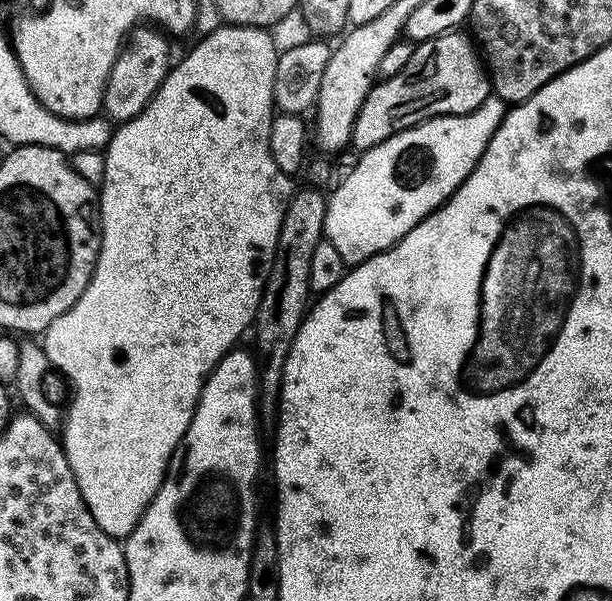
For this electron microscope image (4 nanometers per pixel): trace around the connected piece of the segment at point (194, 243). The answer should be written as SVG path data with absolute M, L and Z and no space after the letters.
M223 25L217 27L212 33L201 36L197 41L198 44L183 57L182 60L175 62L170 68L170 72L164 77L164 81L160 85L160 89L152 97L152 101L139 115L134 119L129 119L124 124L124 129L119 130L116 135L116 146L113 148L114 159L118 163L122 163L126 159L126 167L114 167L114 165L107 166L106 179L100 184L100 226L102 228L102 248L98 254L98 264L94 266L92 277L88 281L88 285L84 289L84 293L76 301L76 305L72 305L72 309L68 309L64 313L60 313L60 317L56 317L56 321L52 321L52 325L48 325L48 329L44 333L44 346L48 357L52 361L52 365L57 367L59 372L72 384L72 398L68 403L68 410L64 420L64 426L60 431L60 442L62 447L66 450L68 457L68 465L72 469L72 473L76 477L76 485L80 485L80 493L84 497L84 501L88 505L88 509L92 513L92 517L96 517L96 525L100 525L100 529L104 529L104 533L108 533L112 538L124 541L132 533L132 529L136 529L136 525L140 521L140 517L145 513L147 505L152 501L152 497L160 489L162 478L166 475L166 466L170 463L170 458L174 455L174 451L178 447L179 441L184 437L184 433L188 429L188 425L194 416L196 405L202 396L202 386L206 383L206 379L212 372L214 366L223 359L229 351L235 350L239 346L238 338L242 334L251 330L254 318L256 317L256 309L260 305L260 297L262 290L266 284L266 275L270 272L270 263L274 260L276 253L276 241L280 237L280 225L284 221L284 213L286 206L290 203L292 194L291 180L283 171L276 165L276 161L272 161L272 149L268 145L268 137L272 129L272 121L276 114L276 104L274 102L274 78L276 77L276 65L278 64L278 56L280 54L279 48L274 48L274 39L270 36L271 32L264 27L236 27L233 25Z

